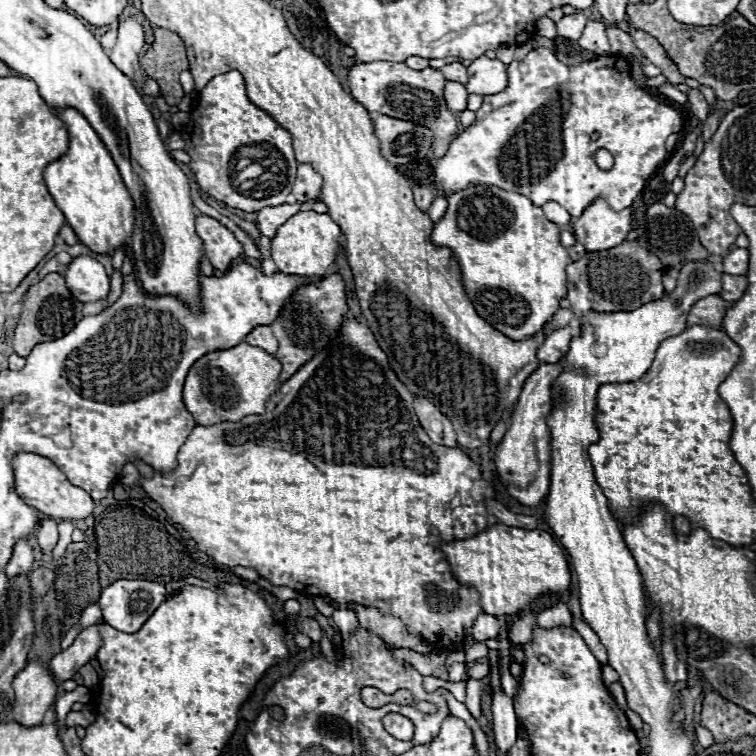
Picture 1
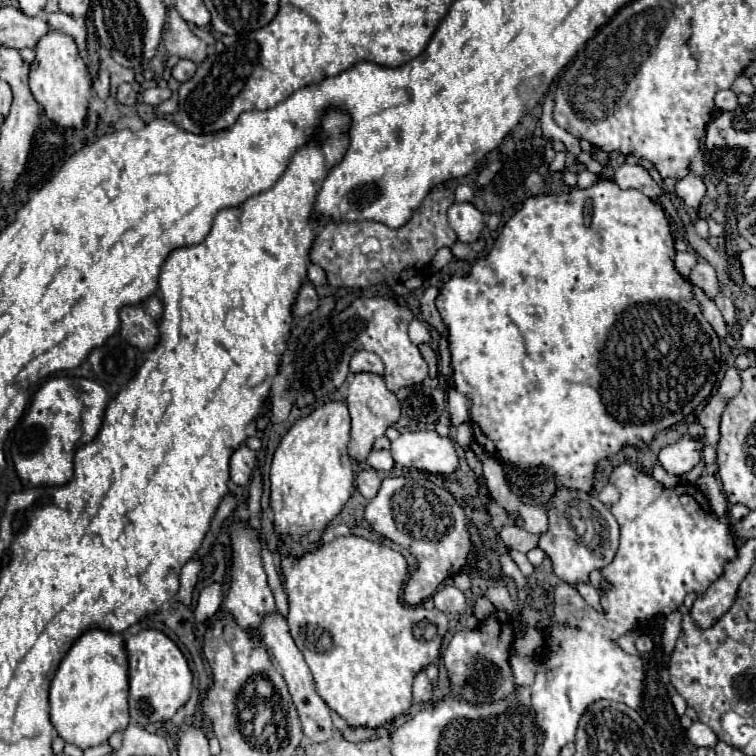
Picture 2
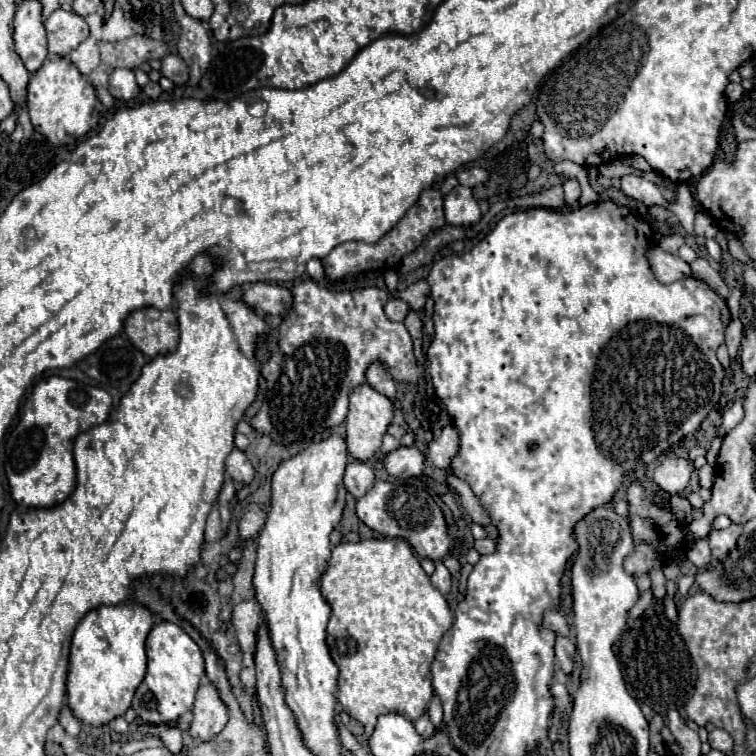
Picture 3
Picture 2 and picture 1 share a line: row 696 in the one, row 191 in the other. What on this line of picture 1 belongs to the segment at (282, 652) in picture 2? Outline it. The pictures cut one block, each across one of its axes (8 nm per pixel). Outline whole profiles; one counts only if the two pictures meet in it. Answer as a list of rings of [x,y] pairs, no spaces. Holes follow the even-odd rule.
[[[300,164],[292,194],[298,202],[316,202],[322,188],[322,176],[312,168],[312,164]]]

